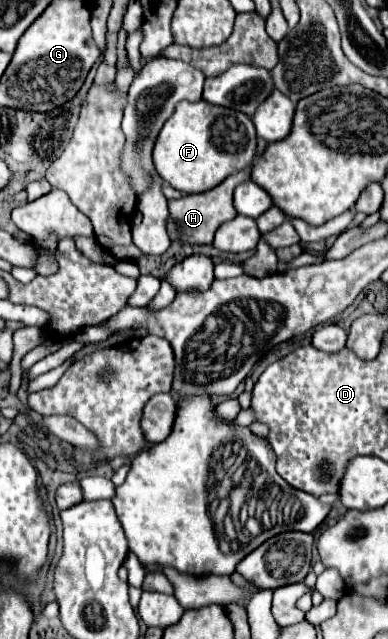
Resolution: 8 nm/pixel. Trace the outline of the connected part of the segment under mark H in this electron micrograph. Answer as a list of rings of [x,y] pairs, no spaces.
[[[253,165],[243,169],[243,173],[233,173],[231,177],[227,177],[227,181],[223,181],[223,185],[219,185],[215,189],[209,189],[207,193],[183,195],[181,199],[171,199],[169,201],[171,215],[169,215],[169,221],[167,221],[169,237],[173,241],[181,241],[181,243],[189,243],[189,245],[193,245],[193,243],[211,243],[219,225],[237,217],[237,211],[233,207],[233,191],[235,191],[237,185],[241,185],[243,181],[249,179],[251,169],[253,169]]]

